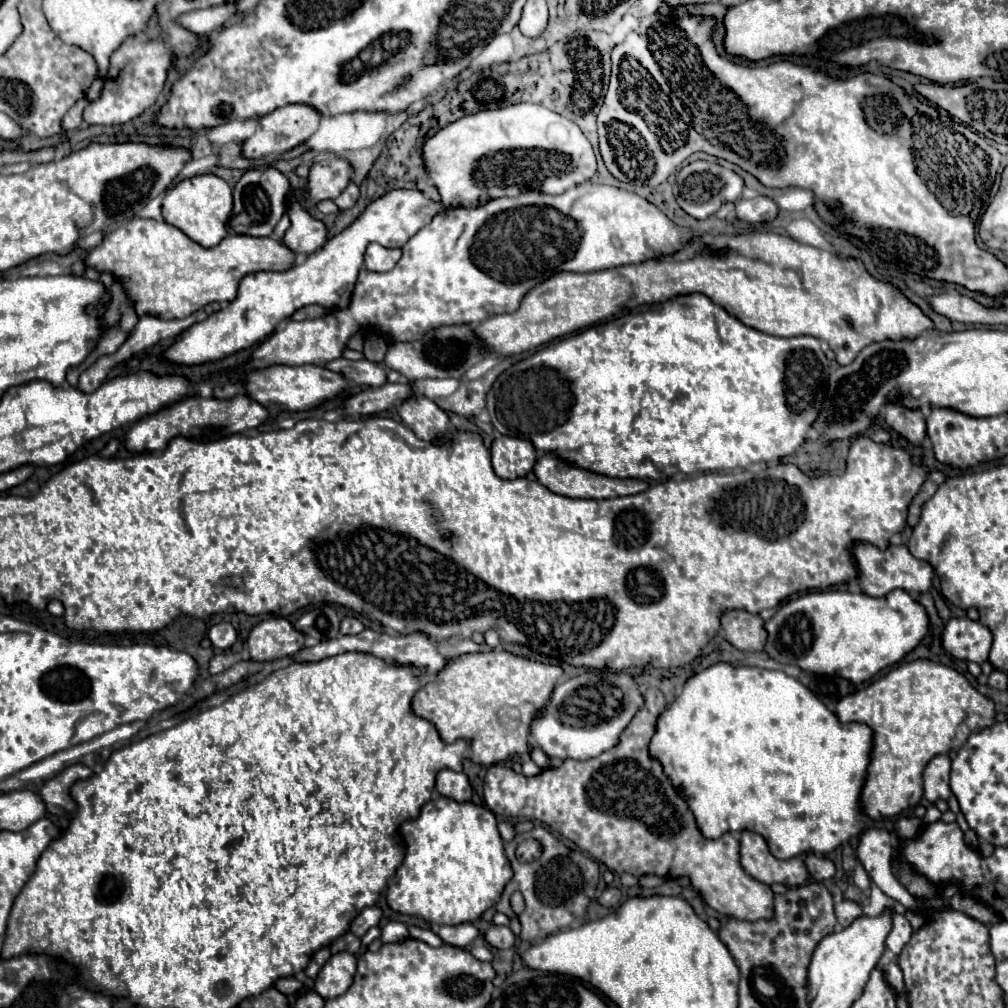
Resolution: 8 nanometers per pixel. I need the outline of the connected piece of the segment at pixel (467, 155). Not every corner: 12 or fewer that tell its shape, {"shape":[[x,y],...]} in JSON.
{"shape":[[540,104],[482,110],[422,148],[450,206],[596,174],[580,128]]}

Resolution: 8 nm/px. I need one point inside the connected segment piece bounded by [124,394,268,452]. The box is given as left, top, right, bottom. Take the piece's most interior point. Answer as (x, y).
(201, 419)

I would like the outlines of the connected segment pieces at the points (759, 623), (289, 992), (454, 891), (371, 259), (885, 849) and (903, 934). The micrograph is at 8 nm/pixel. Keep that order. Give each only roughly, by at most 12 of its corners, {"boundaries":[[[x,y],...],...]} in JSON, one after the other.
{"boundaries":[[[722,614],[726,640],[738,650],[764,652],[768,632],[758,614]],[[298,978],[276,980],[276,986],[286,996],[300,994],[304,984]],[[432,798],[388,906],[478,920],[512,878],[496,816]],[[370,244],[366,268],[388,272],[400,260],[400,248]],[[864,832],[856,856],[872,882],[908,910],[918,902],[892,872],[892,836]],[[902,914],[892,916],[886,948],[900,954],[912,934]]]}

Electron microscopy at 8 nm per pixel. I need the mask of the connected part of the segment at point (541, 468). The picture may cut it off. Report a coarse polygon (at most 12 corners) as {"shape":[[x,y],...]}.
{"shape":[[540,454],[534,474],[568,498],[638,494],[648,482],[580,470]]}

